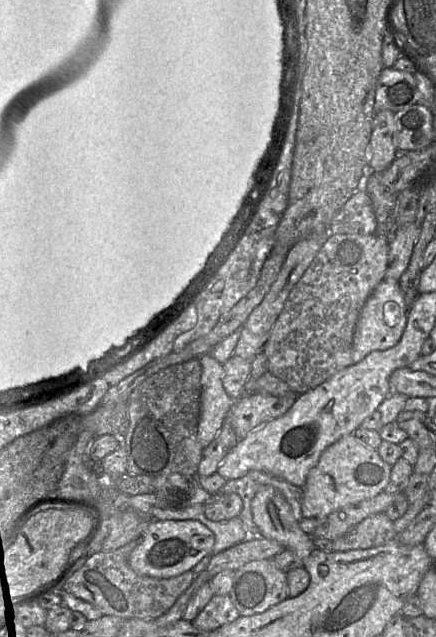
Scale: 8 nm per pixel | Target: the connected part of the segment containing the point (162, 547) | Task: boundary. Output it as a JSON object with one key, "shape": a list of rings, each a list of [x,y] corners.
{"shape":[[[156,520],[148,524],[129,557],[129,565],[142,576],[167,579],[180,575],[209,556],[215,543],[213,532],[197,520]]]}

